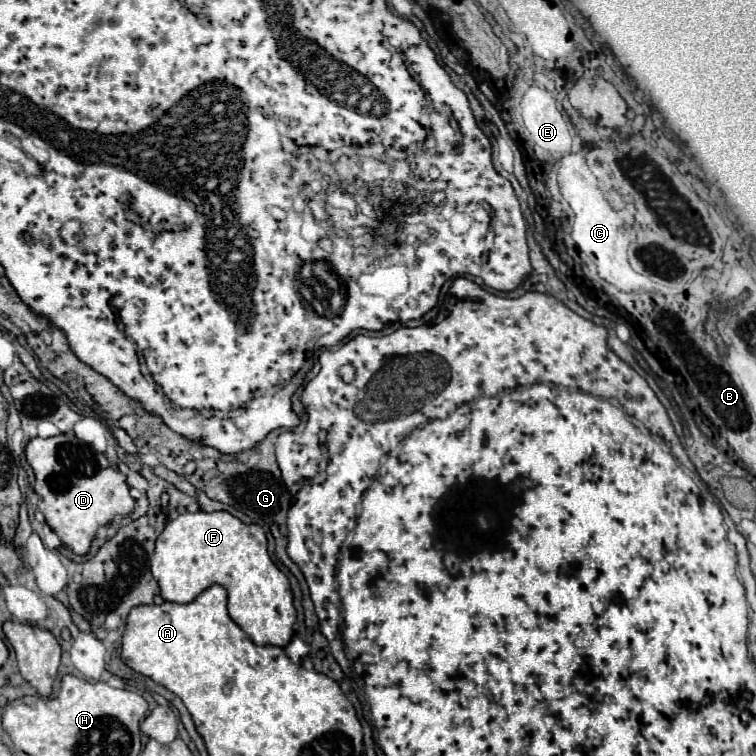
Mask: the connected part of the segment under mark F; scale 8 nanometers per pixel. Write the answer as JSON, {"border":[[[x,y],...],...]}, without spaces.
{"border":[[[185,512],[175,520],[167,522],[165,530],[159,534],[155,542],[155,552],[149,559],[149,567],[153,578],[159,582],[161,596],[167,602],[191,602],[197,594],[213,584],[221,584],[229,592],[229,614],[237,622],[237,626],[249,634],[255,644],[273,644],[285,646],[294,635],[293,624],[297,612],[293,608],[293,596],[289,588],[287,576],[273,564],[267,552],[267,538],[261,526],[243,524],[239,518],[229,512]]]}

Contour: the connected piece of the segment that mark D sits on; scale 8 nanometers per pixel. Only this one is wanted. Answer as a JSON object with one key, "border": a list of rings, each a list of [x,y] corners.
{"border":[[[59,434],[45,440],[33,438],[29,440],[25,454],[35,472],[33,490],[39,496],[37,508],[43,512],[47,524],[57,532],[63,546],[75,554],[83,556],[89,552],[99,526],[113,522],[115,516],[127,516],[135,508],[125,474],[113,468],[101,452],[71,434]]]}

